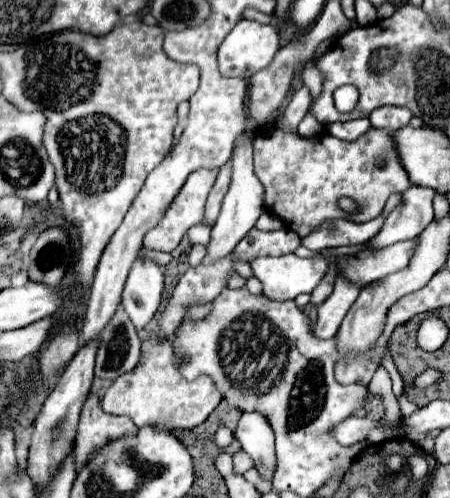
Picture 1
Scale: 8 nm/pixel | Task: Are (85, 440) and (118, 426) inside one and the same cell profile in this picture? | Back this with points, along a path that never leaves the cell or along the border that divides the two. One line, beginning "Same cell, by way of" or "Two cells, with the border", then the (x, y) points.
Same cell, by way of (97, 427)

